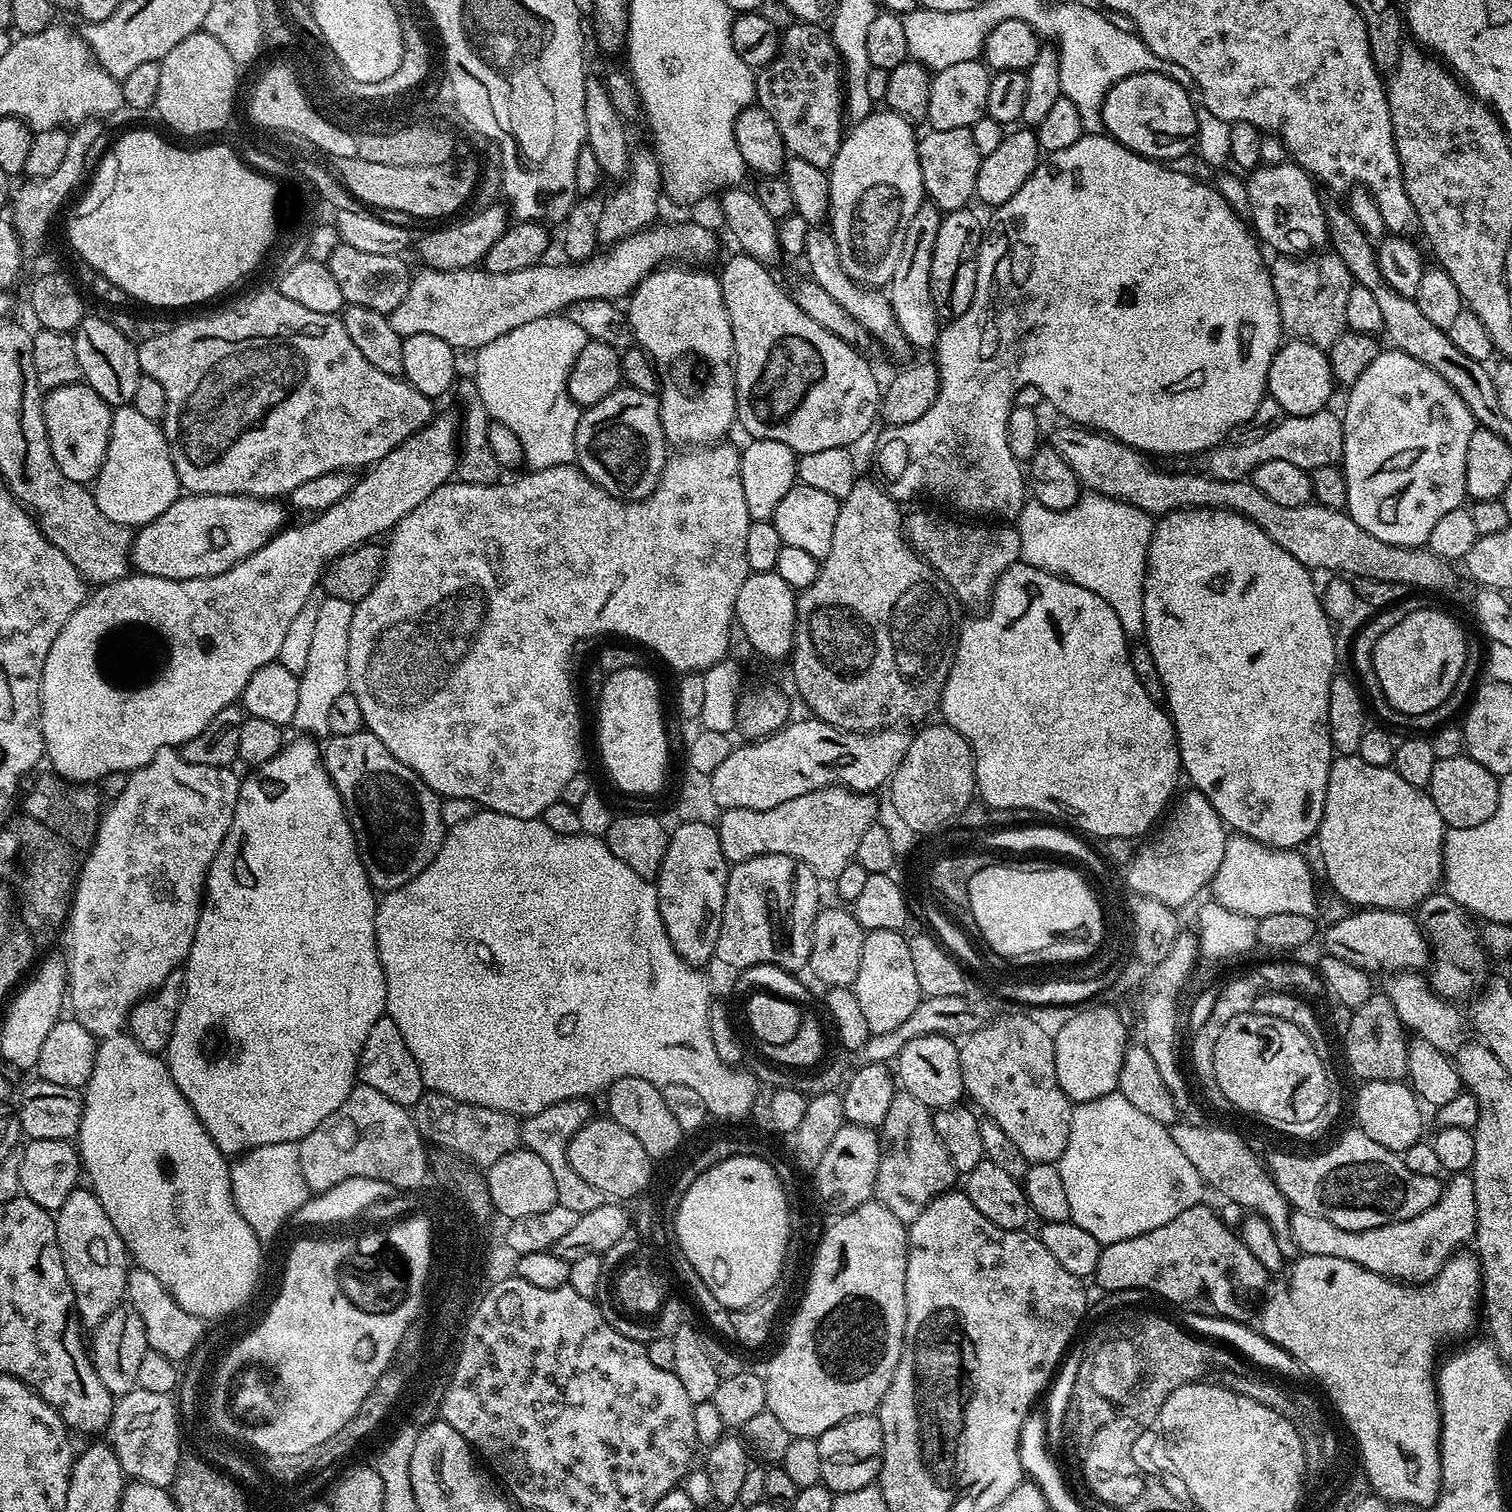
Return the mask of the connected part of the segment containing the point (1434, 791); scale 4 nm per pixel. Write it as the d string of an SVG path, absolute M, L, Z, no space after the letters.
M1461 754L1436 761L1426 791L1434 806L1438 806L1438 814L1442 814L1448 828L1473 828L1482 826L1482 822L1494 814L1500 797L1500 782L1486 766L1478 766L1474 758Z

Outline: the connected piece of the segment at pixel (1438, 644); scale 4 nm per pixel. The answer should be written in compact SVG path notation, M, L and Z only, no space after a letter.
M1429 606L1414 610L1382 634L1374 646L1373 666L1389 706L1404 715L1418 715L1445 702L1462 674L1469 641L1454 617Z

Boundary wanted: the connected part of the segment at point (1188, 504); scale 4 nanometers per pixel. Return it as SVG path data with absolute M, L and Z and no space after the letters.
M1079 426L1067 427L1060 428L1053 434L1050 447L1058 454L1062 454L1062 458L1066 458L1066 462L1080 479L1081 485L1089 493L1109 496L1115 500L1132 504L1153 518L1165 516L1167 512L1174 512L1177 508L1225 508L1228 512L1236 512L1239 516L1244 516L1250 522L1254 522L1267 536L1274 538L1274 542L1278 542L1278 546L1282 546L1282 550L1294 554L1294 558L1298 558L1298 562L1302 562L1304 567L1309 570L1329 568L1334 572L1332 574L1349 572L1348 576L1352 578L1365 576L1366 578L1389 580L1409 586L1417 584L1420 588L1448 588L1456 580L1455 574L1452 573L1453 565L1442 559L1441 556L1435 556L1434 553L1428 551L1427 547L1403 548L1386 542L1378 542L1378 538L1366 534L1366 530L1362 530L1362 526L1358 526L1358 522L1354 522L1347 511L1327 508L1317 502L1309 502L1302 506L1278 506L1278 502L1266 498L1266 494L1262 494L1262 490L1258 490L1258 486L1254 486L1251 479L1248 478L1216 480L1213 476L1201 474L1199 471L1197 471L1198 473L1167 472L1164 468L1151 468L1144 461L1147 459L1141 453L1126 446L1121 440L1113 440L1107 434Z

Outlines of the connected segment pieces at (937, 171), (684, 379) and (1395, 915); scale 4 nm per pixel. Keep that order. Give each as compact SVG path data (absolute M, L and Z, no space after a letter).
M971 128L945 132L929 131L927 135L921 135L916 146L925 197L935 204L941 213L957 212L959 208L968 208L976 194L978 170L982 159L978 154L978 146L974 146Z
M661 266L656 271L650 273L636 289L632 295L627 297L628 316L626 323L631 329L632 339L638 347L648 356L658 373L659 389L658 399L660 402L660 421L664 437L668 439L672 446L703 446L705 444L715 444L723 441L724 436L731 430L732 424L737 423L736 419L736 370L734 367L734 357L732 354L732 331L730 330L730 318L724 305L724 292L720 289L720 278L715 271L705 270L700 266Z
M1366 908L1349 911L1340 920L1333 920L1324 932L1323 955L1342 958L1363 968L1369 974L1384 971L1395 974L1407 970L1424 970L1430 964L1430 949L1424 931L1416 923L1415 915L1389 908Z

